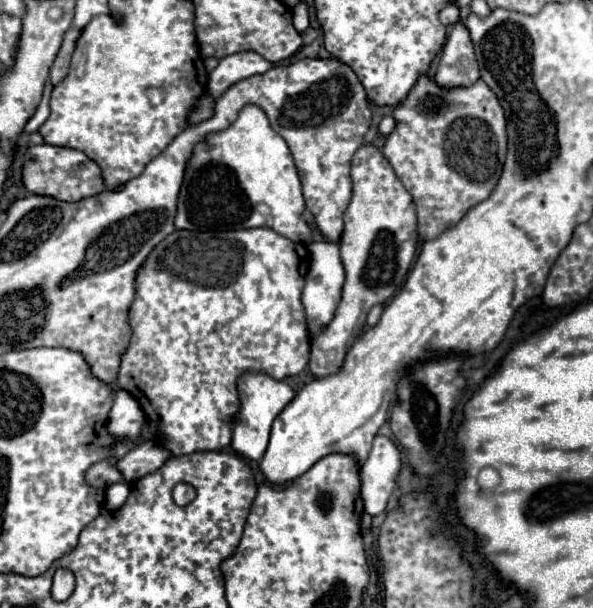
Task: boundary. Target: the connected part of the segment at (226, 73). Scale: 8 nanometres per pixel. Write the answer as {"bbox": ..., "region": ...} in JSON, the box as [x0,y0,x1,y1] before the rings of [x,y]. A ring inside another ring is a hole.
{"bbox":[208,51,272,99],"region":[[[240,51],[228,57],[222,57],[218,67],[210,73],[208,93],[218,99],[230,85],[248,79],[258,73],[266,73],[272,65],[254,51]]]}

